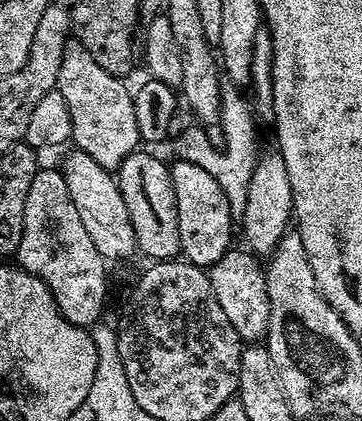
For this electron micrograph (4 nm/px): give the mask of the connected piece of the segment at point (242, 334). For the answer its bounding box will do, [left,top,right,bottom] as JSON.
[209,247,269,342]

